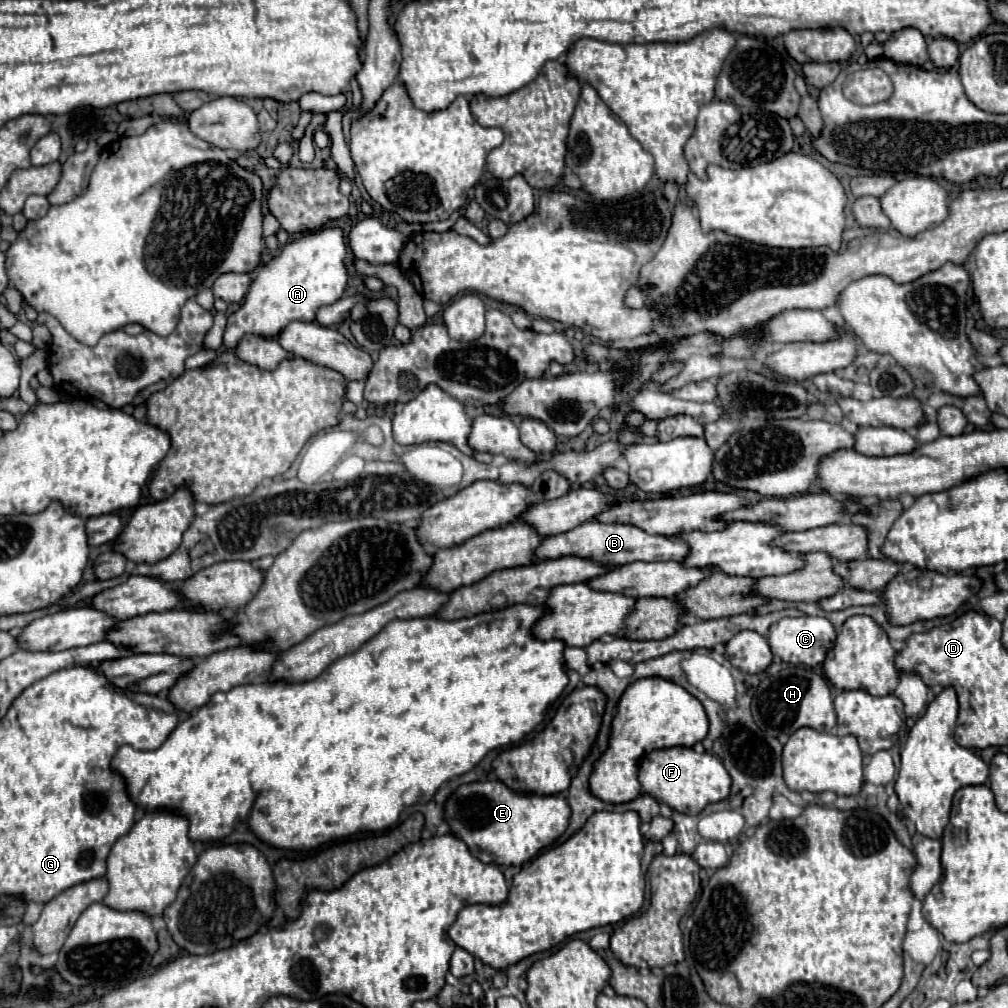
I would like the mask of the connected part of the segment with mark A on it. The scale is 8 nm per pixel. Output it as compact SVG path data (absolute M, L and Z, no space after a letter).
M323 227L287 243L271 263L263 265L257 279L251 283L245 303L227 319L223 345L235 349L245 333L275 337L289 321L313 321L319 307L331 305L343 297L351 265L347 255L349 245L341 227Z

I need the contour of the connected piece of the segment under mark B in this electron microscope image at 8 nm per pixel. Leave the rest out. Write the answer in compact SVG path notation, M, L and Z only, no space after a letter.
M583 523L563 535L545 537L537 549L537 559L557 559L565 555L595 559L603 565L627 565L633 561L683 561L689 555L689 545L681 539L669 539L665 535L649 535L643 529L627 523Z

